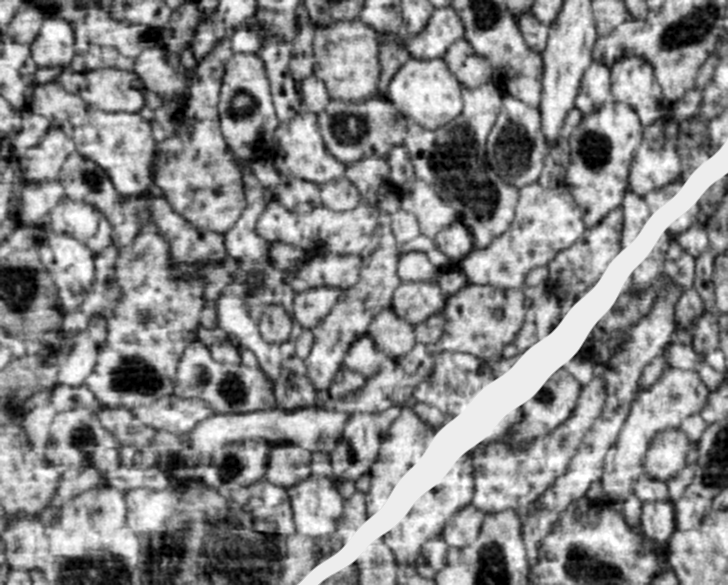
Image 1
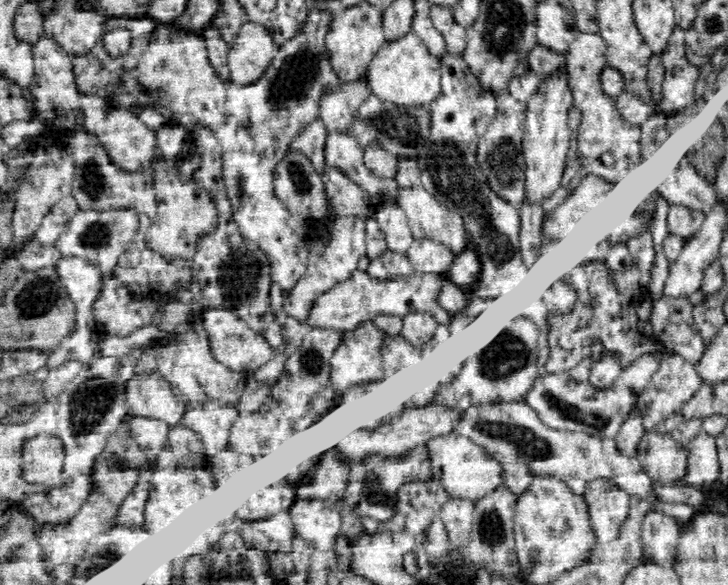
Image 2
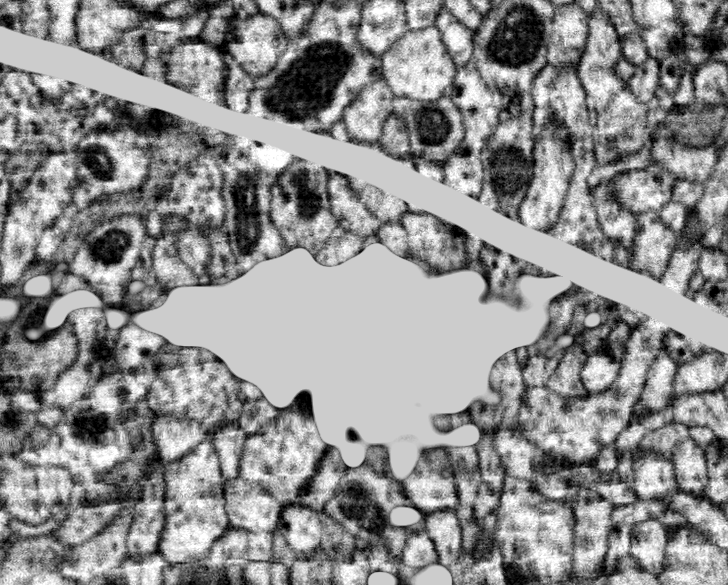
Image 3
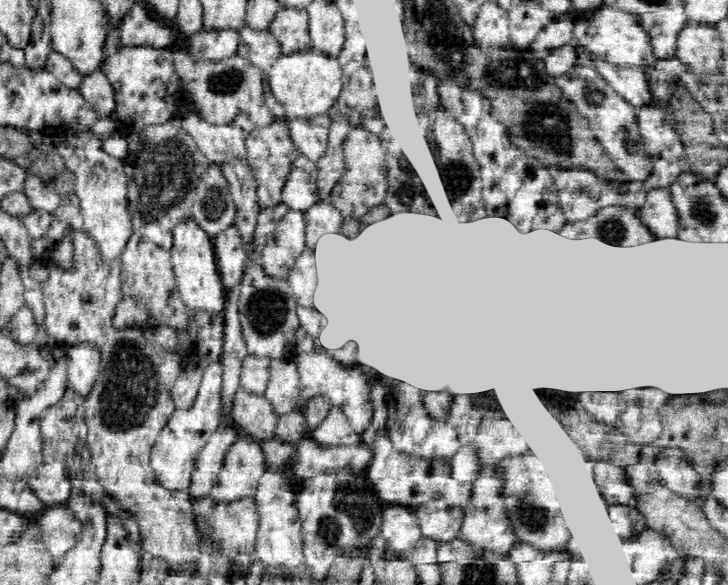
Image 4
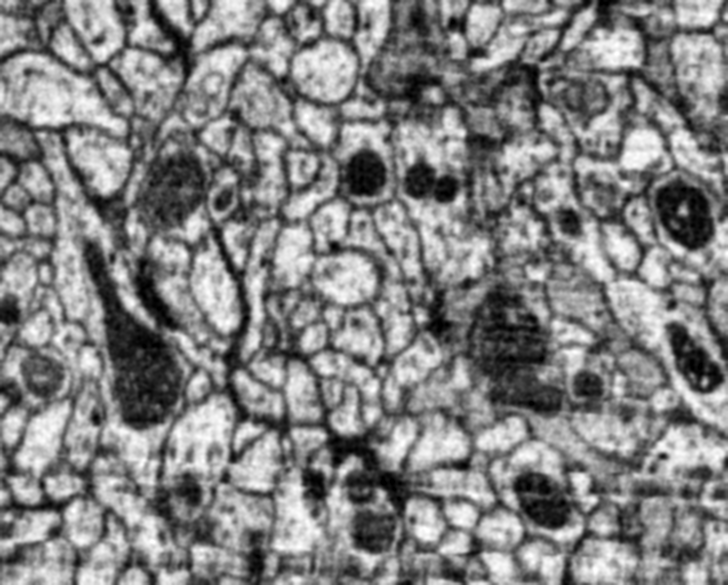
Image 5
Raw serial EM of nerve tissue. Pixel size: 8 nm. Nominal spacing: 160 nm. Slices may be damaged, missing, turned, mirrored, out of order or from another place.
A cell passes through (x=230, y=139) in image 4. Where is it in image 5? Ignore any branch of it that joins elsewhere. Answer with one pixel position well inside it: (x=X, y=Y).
(x=215, y=137)

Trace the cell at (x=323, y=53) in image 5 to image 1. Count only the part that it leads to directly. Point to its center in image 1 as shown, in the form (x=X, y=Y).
(x=428, y=94)

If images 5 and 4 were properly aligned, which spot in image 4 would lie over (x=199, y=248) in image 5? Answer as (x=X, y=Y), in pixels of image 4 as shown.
(x=187, y=253)

